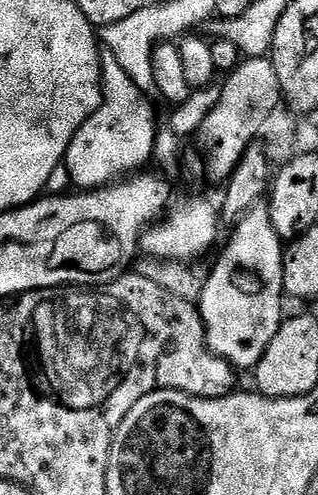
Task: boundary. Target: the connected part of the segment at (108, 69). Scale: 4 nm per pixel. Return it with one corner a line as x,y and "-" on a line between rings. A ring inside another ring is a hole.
107,50
101,51
101,97
104,101
99,105
95,114
87,117
87,121
83,121
79,132
68,146
68,152
63,160
63,165
71,173
74,186
81,191
107,187
114,181
124,180
140,172
144,168
141,166
148,159
152,160
157,150
159,124
157,124
157,115
153,112
152,105
149,104
152,103
150,96
143,94
139,85
135,85
135,81
131,81
131,77
123,73
119,61
115,61
115,53

